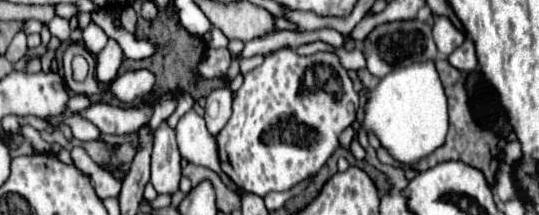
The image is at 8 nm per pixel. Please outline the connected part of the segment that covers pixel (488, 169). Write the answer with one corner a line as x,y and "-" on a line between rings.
439,56
435,60
435,66
437,66
437,72
441,76
445,94
449,98
449,134
447,134
447,142
439,150
435,150
435,154
431,154
429,158
423,160
423,170
431,168
439,162
445,162
445,160
461,160
461,162
481,170
483,176
487,178
487,182
489,182
489,186
493,188
495,174
497,174
497,168
499,168
499,150
497,150
497,140
499,138
493,132
481,130
475,124
475,120
469,112
469,106
467,106
467,92
465,92
465,86
463,86
463,82
465,82
463,74
459,70
455,70
453,66
449,66
447,58
443,58
443,56

